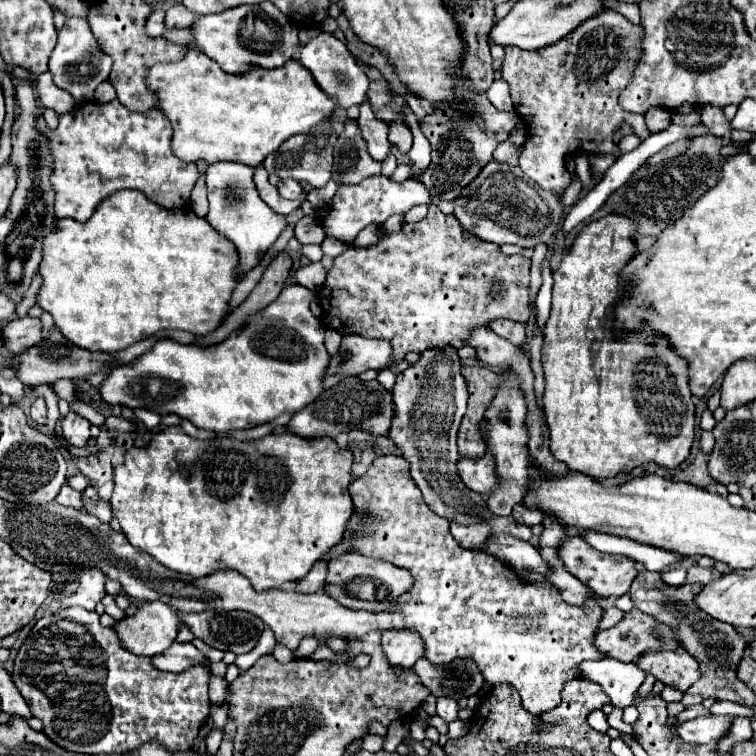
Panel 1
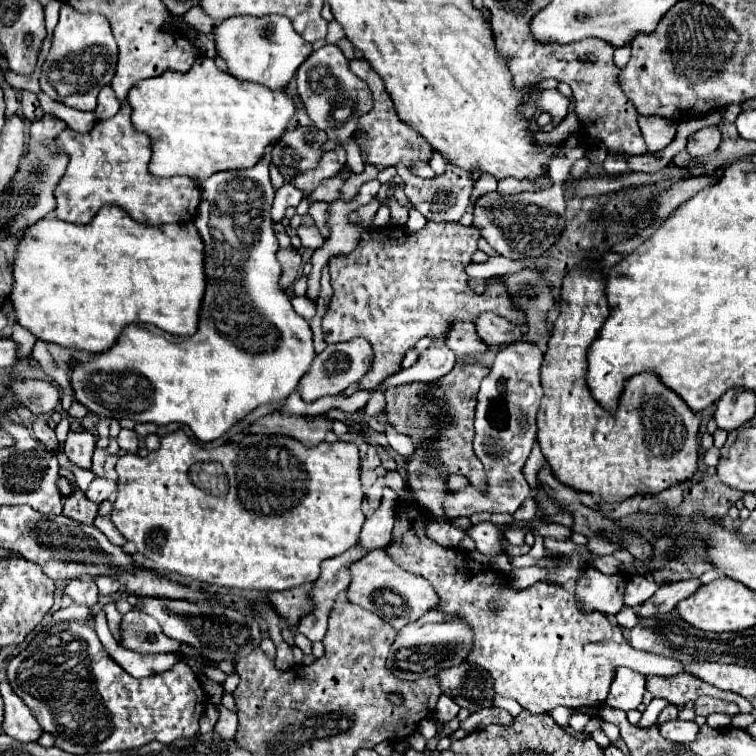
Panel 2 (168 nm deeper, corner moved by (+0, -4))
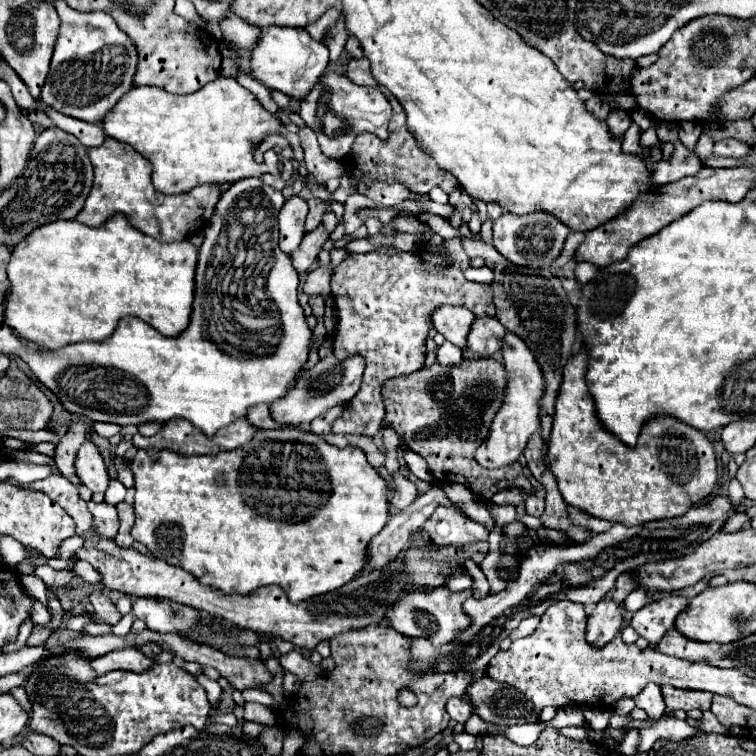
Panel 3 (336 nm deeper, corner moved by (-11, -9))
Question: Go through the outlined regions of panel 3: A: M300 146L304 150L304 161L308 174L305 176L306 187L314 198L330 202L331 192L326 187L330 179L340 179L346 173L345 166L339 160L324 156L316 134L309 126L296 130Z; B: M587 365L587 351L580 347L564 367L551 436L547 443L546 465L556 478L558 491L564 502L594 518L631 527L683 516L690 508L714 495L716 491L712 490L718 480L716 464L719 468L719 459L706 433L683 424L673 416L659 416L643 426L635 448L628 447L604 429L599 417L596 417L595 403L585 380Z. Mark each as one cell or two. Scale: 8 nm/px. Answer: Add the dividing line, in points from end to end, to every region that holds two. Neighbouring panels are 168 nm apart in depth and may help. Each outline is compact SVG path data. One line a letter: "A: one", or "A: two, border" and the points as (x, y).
A: one
B: one

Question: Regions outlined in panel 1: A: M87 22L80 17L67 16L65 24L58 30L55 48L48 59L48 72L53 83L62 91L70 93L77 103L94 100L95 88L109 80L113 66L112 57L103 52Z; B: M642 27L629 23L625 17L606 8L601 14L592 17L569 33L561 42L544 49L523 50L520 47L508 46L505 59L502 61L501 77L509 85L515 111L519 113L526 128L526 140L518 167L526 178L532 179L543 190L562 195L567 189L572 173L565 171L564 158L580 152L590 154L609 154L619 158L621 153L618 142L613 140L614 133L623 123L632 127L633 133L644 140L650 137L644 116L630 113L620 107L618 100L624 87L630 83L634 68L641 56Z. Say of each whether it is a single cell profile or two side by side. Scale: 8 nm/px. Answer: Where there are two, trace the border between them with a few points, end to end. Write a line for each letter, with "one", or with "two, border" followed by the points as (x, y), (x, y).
A: one
B: one

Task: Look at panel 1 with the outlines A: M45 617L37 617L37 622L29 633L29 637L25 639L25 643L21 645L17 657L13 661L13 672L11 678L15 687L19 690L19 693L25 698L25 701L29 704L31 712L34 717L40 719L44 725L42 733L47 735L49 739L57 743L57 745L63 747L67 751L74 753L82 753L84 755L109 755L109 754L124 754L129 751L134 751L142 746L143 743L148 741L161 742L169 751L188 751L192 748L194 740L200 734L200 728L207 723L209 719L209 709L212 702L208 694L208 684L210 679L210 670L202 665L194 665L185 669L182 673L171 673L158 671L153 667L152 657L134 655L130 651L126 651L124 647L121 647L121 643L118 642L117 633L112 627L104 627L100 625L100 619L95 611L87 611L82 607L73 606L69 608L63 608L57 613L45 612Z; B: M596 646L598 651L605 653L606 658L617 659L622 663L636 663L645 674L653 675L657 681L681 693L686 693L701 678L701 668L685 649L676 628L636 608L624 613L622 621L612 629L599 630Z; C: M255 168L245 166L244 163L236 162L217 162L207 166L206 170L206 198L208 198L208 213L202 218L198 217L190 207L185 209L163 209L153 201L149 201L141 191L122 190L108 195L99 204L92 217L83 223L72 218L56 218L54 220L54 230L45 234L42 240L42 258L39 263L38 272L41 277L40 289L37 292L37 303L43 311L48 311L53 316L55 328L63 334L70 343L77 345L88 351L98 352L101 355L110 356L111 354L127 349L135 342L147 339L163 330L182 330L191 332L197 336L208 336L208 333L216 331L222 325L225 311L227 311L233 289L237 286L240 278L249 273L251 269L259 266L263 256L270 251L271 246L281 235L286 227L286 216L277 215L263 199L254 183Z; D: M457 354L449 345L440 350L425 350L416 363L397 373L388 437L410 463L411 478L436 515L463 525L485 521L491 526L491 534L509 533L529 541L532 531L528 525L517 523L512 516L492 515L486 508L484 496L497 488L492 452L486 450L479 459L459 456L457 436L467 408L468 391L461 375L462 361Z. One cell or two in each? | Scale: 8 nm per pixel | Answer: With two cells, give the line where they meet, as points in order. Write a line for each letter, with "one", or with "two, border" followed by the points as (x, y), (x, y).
A: one
B: two, border (683, 646), (672, 650), (645, 653), (637, 663)
C: two, border (204, 217), (219, 234), (233, 245), (237, 256), (236, 271), (240, 277)
D: two, border (459, 457), (457, 473), (460, 479), (466, 486), (484, 495)

